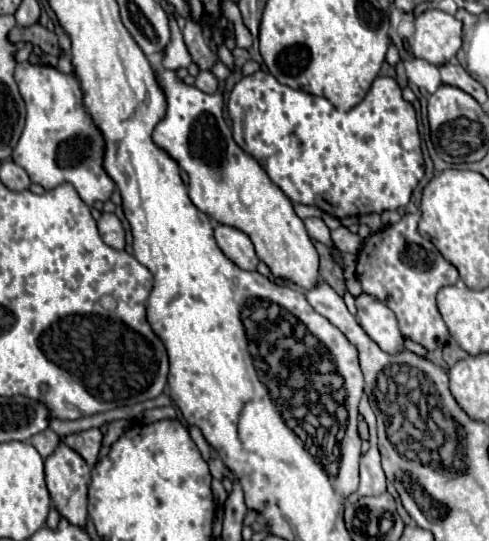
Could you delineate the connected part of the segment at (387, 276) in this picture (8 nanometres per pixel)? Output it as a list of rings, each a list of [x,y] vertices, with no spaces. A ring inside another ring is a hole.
[[[406,213],[398,223],[376,231],[364,241],[358,253],[356,275],[366,293],[376,295],[396,315],[404,337],[420,343],[428,353],[450,341],[450,331],[436,307],[436,293],[446,285],[458,283],[458,271],[448,263],[430,239],[418,233],[420,213]]]

